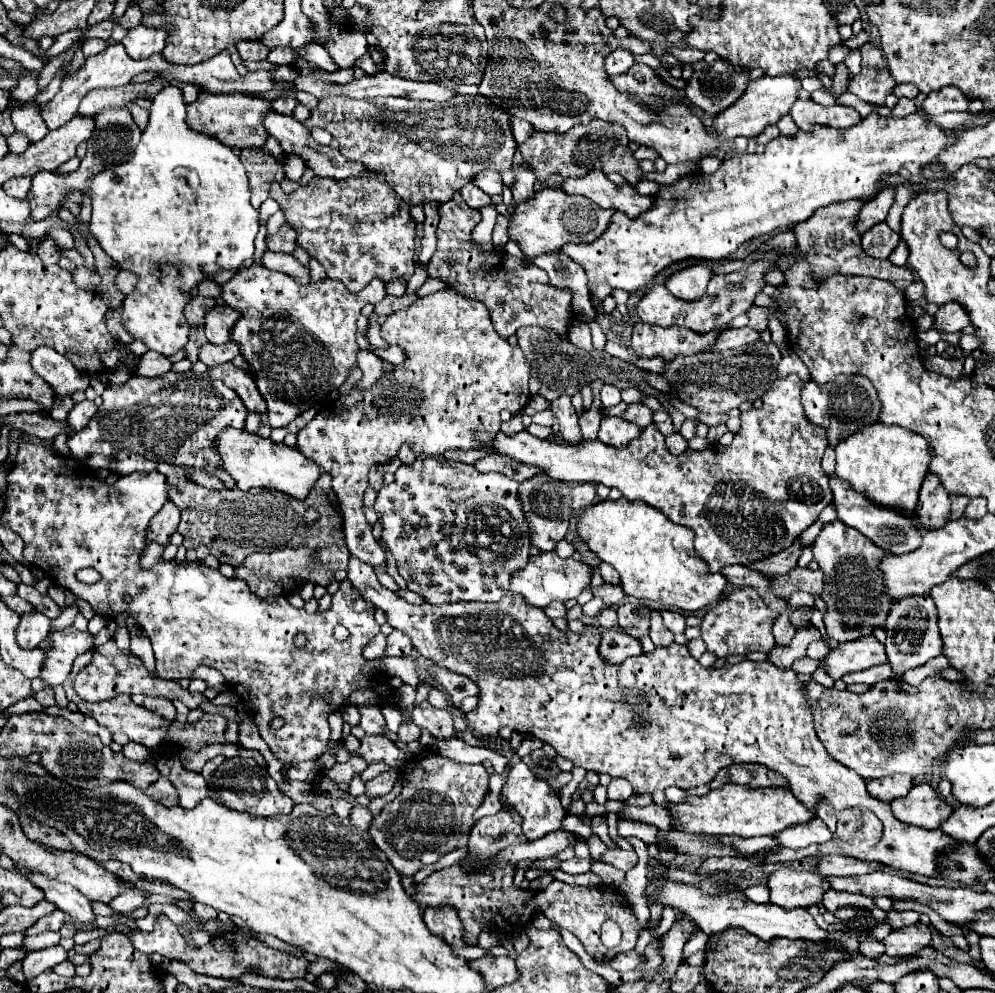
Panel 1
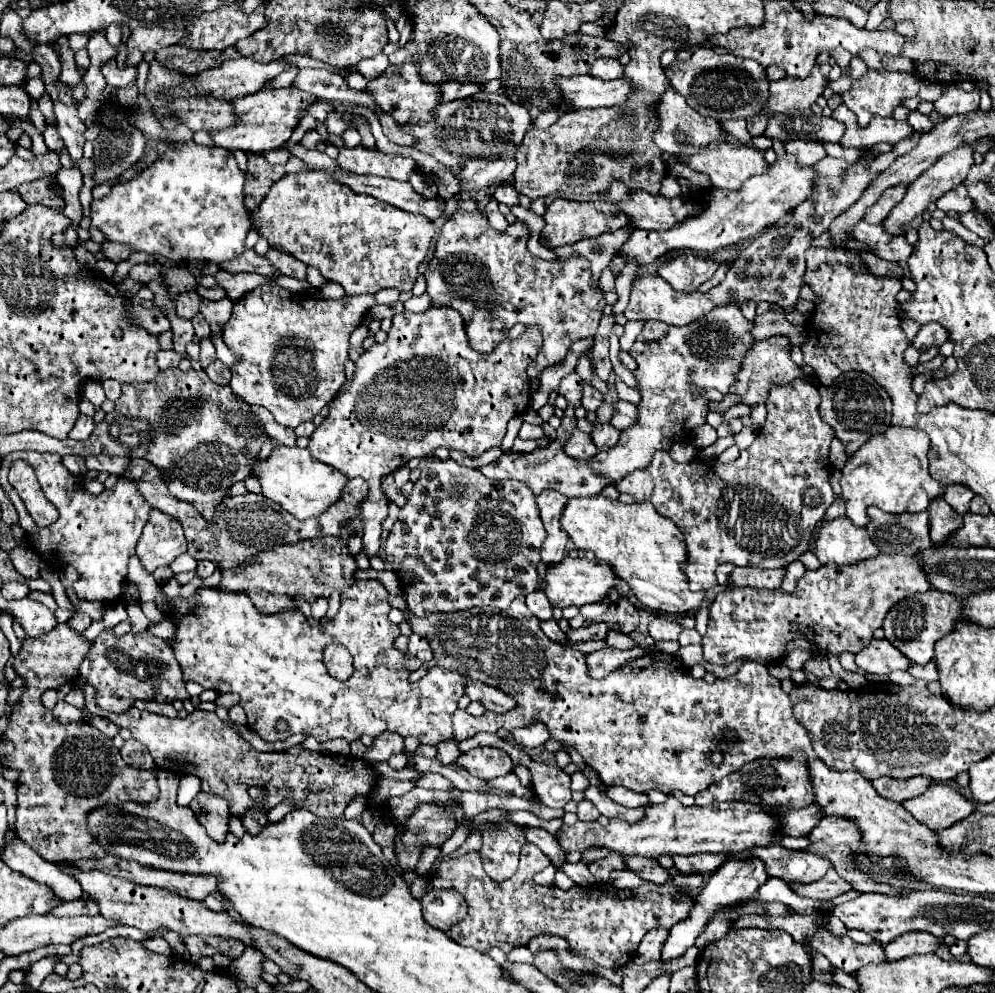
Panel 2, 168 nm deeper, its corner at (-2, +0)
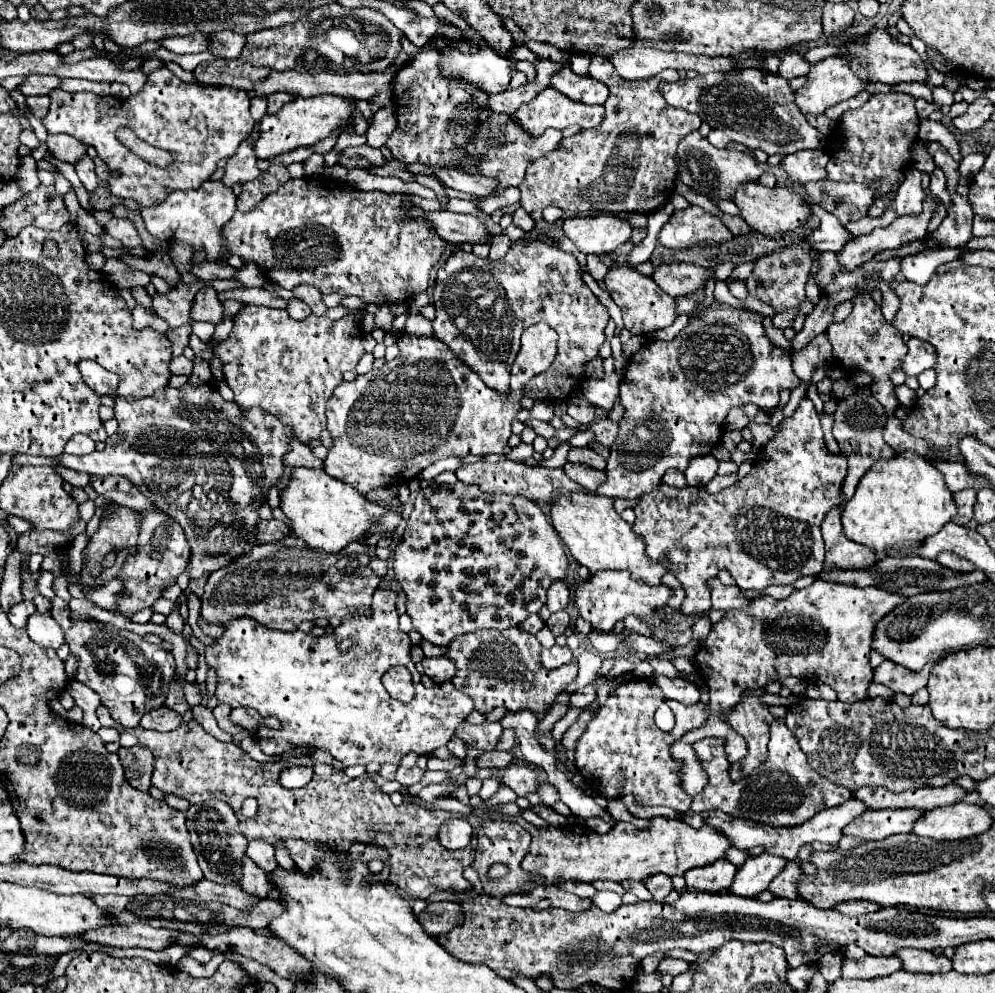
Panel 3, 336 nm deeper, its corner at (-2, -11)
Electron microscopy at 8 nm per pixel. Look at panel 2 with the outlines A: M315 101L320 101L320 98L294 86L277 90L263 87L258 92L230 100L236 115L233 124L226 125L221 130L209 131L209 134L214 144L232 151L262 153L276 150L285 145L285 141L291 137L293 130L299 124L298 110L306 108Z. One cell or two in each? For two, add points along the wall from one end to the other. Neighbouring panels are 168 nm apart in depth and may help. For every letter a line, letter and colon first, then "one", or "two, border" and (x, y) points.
A: one

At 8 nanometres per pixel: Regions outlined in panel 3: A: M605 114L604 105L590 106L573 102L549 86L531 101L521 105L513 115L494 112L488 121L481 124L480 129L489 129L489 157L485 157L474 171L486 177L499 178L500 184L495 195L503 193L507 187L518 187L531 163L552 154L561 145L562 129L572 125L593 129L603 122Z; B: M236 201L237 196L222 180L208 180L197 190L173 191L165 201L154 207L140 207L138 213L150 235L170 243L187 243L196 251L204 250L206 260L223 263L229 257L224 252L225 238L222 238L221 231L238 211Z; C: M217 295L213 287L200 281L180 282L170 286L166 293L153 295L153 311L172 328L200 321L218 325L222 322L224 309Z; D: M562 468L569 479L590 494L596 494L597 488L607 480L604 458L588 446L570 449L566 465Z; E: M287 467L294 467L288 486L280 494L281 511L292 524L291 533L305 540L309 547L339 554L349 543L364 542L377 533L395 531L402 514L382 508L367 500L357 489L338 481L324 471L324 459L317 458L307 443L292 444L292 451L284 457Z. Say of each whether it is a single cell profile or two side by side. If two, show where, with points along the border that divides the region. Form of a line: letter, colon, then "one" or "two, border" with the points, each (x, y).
A: two, border (510, 116), (520, 129), (532, 137), (538, 137), (550, 127), (560, 130)
B: one
C: two, border (202, 284), (193, 296), (189, 311), (189, 318), (192, 321)
D: two, border (566, 464), (580, 463), (605, 472)
E: two, border (294, 468), (297, 466), (307, 466), (323, 470)

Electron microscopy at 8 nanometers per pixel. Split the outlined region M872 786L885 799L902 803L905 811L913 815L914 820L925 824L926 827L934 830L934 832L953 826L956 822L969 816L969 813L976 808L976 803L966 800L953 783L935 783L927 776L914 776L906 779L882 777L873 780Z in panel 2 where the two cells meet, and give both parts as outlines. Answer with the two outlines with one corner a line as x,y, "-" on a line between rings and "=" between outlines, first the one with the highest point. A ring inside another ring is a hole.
914,776
906,779
882,777
872,781
872,786
879,795
897,803
920,796
930,784
932,781
927,776
=
932,782
916,798
905,800
903,808
918,823
939,832
965,819
976,808
976,803
966,800
953,783

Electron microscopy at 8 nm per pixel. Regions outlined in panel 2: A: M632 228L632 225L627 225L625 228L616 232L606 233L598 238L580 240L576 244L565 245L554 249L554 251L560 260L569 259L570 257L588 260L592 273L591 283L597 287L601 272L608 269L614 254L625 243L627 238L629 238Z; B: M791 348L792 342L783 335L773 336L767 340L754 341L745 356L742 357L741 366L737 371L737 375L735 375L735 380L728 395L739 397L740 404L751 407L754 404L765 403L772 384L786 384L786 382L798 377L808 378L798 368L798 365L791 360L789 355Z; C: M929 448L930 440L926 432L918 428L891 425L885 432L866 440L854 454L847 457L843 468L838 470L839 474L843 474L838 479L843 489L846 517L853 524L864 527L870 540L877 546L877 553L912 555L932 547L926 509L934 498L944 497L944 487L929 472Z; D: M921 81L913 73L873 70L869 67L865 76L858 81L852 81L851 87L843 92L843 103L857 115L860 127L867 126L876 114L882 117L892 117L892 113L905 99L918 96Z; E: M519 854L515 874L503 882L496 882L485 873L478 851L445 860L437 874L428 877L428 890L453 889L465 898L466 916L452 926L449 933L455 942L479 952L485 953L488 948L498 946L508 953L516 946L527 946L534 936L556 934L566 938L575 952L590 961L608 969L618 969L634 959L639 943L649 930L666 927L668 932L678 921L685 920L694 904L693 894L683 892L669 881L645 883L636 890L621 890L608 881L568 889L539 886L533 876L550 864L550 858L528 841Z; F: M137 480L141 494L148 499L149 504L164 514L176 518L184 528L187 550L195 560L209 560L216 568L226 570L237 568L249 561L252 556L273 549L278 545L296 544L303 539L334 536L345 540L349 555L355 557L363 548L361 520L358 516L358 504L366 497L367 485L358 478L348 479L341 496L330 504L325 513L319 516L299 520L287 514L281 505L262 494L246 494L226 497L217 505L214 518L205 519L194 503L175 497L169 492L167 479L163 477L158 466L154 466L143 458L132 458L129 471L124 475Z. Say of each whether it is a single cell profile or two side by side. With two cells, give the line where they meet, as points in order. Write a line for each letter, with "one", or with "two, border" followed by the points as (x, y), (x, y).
A: one
B: one
C: two, border (925, 511), (891, 513), (870, 505), (865, 510), (868, 521), (864, 527)
D: one
E: one
F: one

